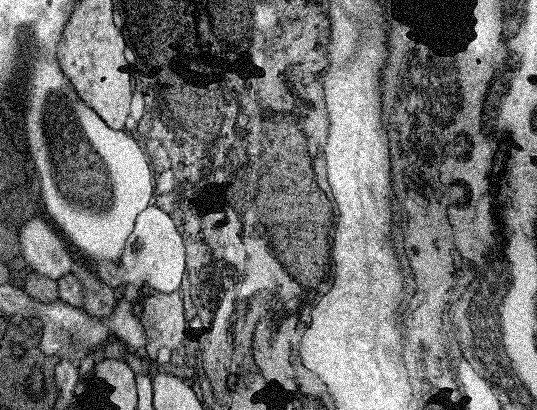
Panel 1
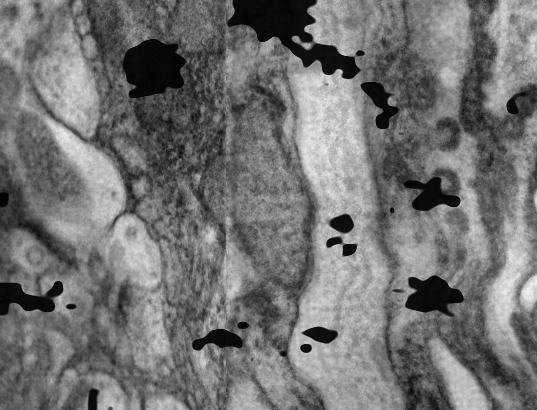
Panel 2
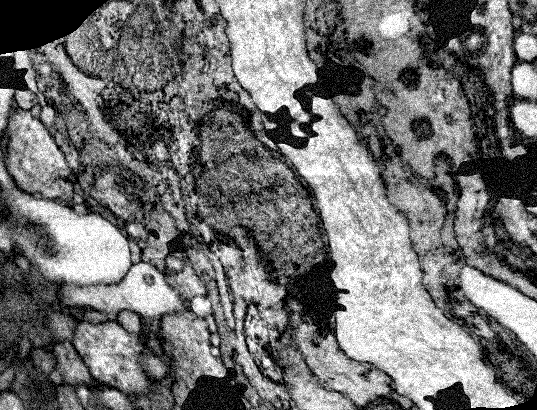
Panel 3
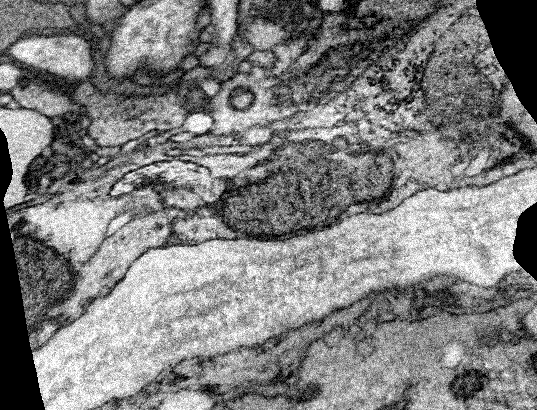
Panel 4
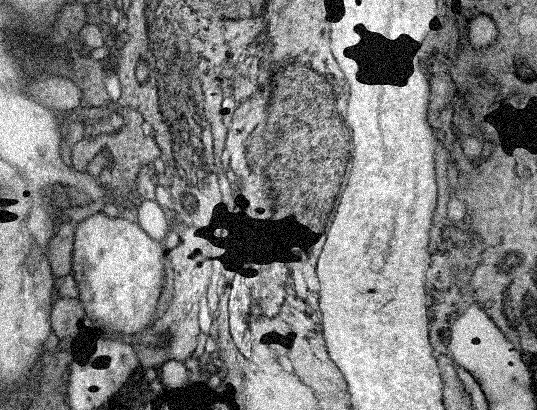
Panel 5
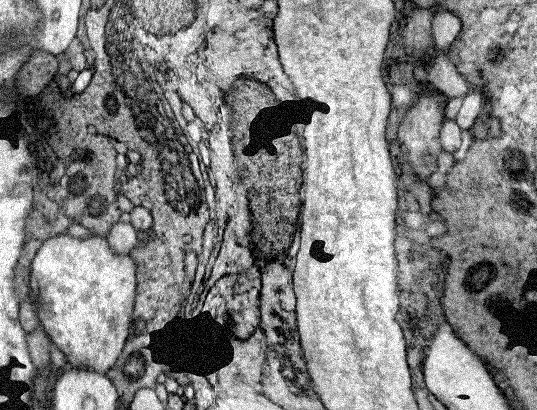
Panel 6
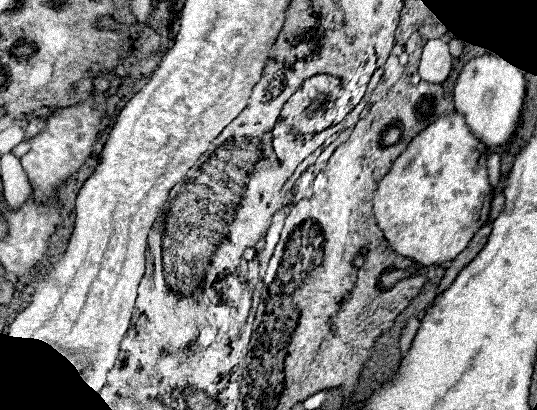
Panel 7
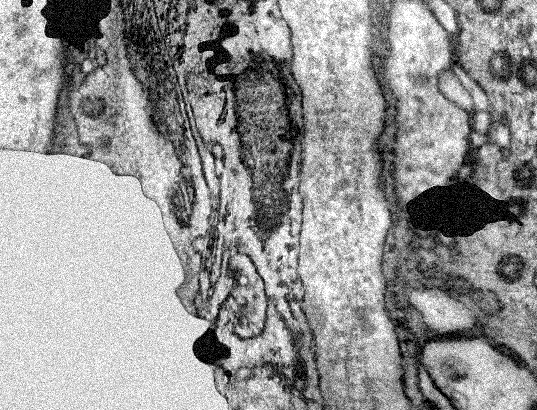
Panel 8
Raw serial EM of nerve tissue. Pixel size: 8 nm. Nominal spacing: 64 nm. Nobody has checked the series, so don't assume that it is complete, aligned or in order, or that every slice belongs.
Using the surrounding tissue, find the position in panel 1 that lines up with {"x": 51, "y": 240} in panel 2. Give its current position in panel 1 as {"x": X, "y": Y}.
{"x": 73, "y": 238}

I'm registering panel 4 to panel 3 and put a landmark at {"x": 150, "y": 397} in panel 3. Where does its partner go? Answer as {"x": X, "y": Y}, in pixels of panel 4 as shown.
{"x": 110, "y": 61}

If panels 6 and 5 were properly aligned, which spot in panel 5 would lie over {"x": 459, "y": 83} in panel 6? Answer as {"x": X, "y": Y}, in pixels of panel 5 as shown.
{"x": 502, "y": 83}

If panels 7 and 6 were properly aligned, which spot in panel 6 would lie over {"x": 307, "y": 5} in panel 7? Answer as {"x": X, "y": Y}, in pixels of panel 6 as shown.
{"x": 304, "y": 392}

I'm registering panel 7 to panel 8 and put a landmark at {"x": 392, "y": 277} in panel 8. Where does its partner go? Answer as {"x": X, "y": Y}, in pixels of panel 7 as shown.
{"x": 157, "y": 59}

